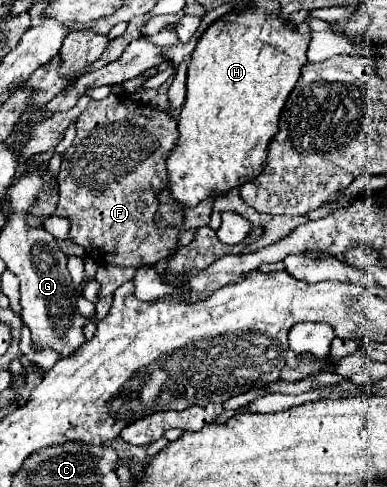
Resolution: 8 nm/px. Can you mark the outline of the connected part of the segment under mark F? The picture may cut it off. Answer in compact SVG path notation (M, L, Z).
M108 95L100 101L92 99L88 107L80 113L76 121L78 133L74 143L62 155L62 167L58 173L58 203L54 215L66 217L70 221L68 237L86 249L88 257L92 257L100 265L116 265L116 267L152 267L156 261L174 253L178 245L178 233L190 227L204 227L210 221L214 199L206 199L192 209L184 209L186 221L180 227L158 229L154 223L154 211L158 209L156 195L160 189L168 189L166 183L166 157L178 139L178 121L170 113L162 113L150 109L144 103L134 103L126 95Z

